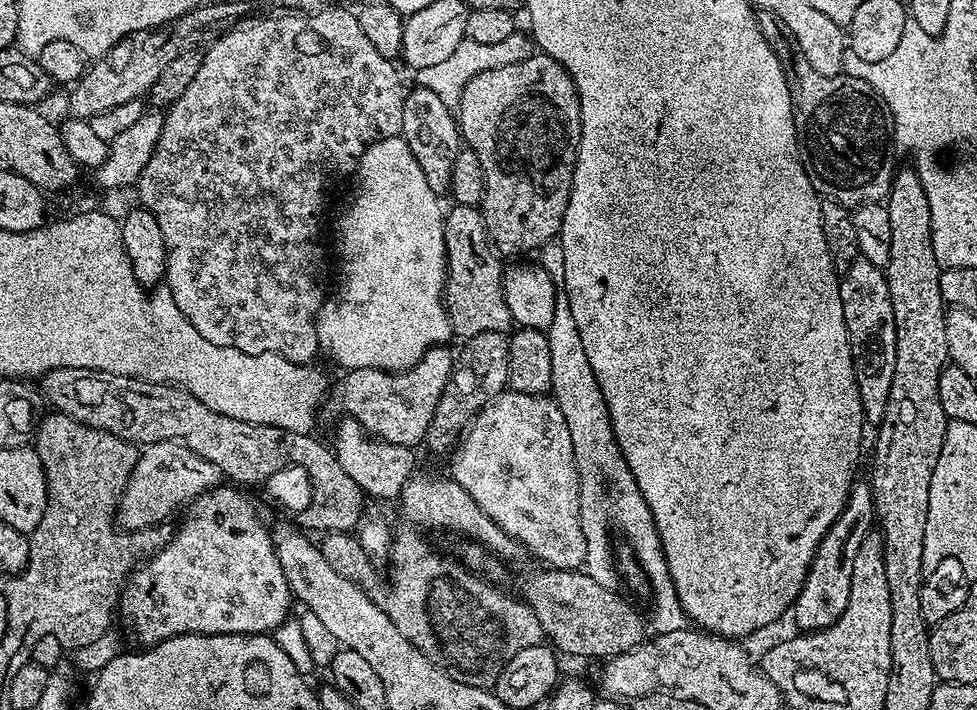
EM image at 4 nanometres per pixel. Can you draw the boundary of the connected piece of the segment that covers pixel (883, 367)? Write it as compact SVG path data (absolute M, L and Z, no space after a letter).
M857 255L842 274L840 297L842 318L846 318L846 334L850 342L854 378L858 382L858 398L864 411L864 422L868 426L878 426L886 414L886 402L890 398L890 382L894 382L896 357L894 306L890 302L885 269L874 266L874 262Z

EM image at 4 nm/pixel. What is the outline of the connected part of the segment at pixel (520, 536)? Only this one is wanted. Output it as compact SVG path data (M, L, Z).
M511 390L499 392L468 425L464 435L460 438L459 444L451 453L450 459L452 459L451 479L456 480L458 486L462 486L462 490L466 490L470 494L470 498L474 498L474 502L478 502L482 511L506 535L517 540L521 549L528 551L529 548L538 559L544 560L540 562L550 568L576 570L583 565L586 558L586 534L582 534L582 522L580 521L580 483L578 482L578 466L574 462L574 442L570 442L570 430L566 427L566 418L562 418L562 410L558 410L556 401L552 399L551 395L535 396L534 394L522 394Z

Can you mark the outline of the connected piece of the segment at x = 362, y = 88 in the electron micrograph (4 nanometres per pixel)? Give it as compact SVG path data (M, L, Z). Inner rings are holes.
M321 7L319 10L306 12L281 11L269 16L253 15L246 20L239 20L228 32L216 37L203 49L198 66L198 74L194 74L194 82L186 86L186 90L167 109L162 126L161 136L150 154L149 161L140 174L139 203L158 218L158 226L162 230L162 238L166 242L166 286L172 291L174 302L178 302L178 310L186 314L186 318L206 338L206 342L214 342L219 348L237 348L251 356L266 356L269 352L286 358L292 364L306 364L315 361L320 352L320 343L316 333L316 316L320 313L326 299L324 293L324 248L320 245L320 215L324 212L324 191L335 180L343 176L351 177L355 173L362 154L376 140L387 136L401 135L403 106L406 88L400 85L400 76L396 73L396 64L382 58L374 45L362 34L362 26L358 26L355 11L347 12L344 8ZM276 24L288 24L292 32L300 32L304 28L304 36L288 36L288 40L296 40L300 48L308 48L308 60L300 64L304 72L300 76L308 76L308 80L280 80L276 84ZM320 52L332 52L328 60L320 60Z

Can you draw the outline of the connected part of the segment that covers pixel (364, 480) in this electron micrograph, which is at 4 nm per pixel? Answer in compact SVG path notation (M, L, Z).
M351 418L341 419L341 424L336 428L336 444L334 451L342 470L354 478L354 482L364 492L365 497L395 501L399 497L402 486L414 474L412 468L416 464L413 449L401 444L391 444L385 440L378 440L368 435L356 420Z

